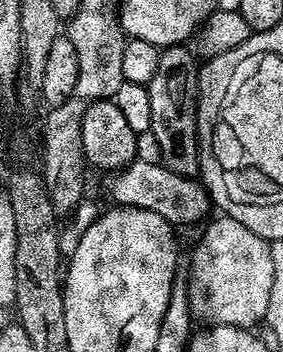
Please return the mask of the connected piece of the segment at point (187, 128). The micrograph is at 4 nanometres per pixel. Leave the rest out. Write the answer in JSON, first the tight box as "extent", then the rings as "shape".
{"extent":[148,47,200,177],"shape":[[[189,47],[163,48],[158,53],[156,74],[148,85],[148,102],[152,102],[150,130],[160,145],[161,164],[181,176],[197,177],[200,173],[198,149],[198,69],[196,56]]]}

